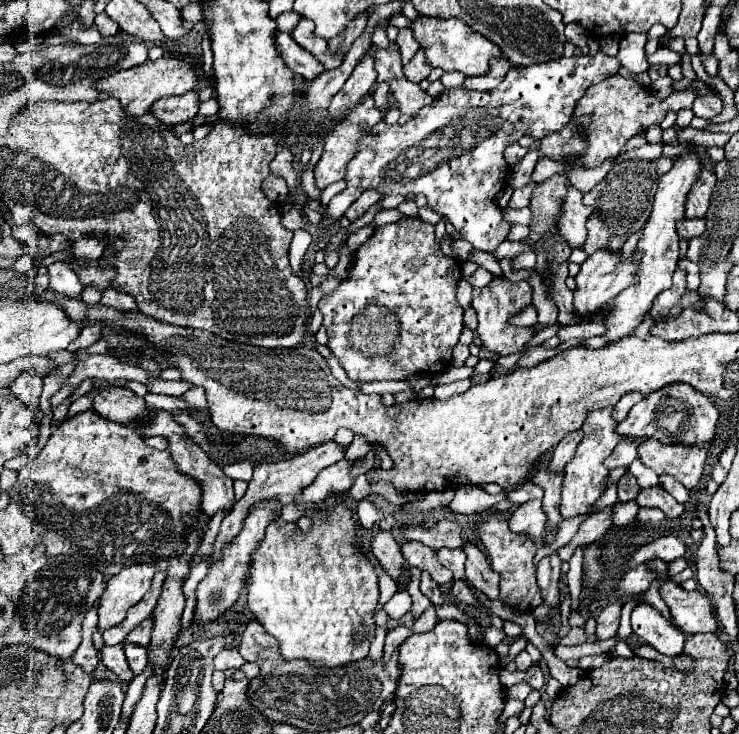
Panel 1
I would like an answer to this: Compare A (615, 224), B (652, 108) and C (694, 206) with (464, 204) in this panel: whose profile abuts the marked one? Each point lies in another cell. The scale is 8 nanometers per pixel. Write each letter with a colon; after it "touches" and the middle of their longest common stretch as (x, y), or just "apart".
A: apart
B: touches (588, 88)
C: apart

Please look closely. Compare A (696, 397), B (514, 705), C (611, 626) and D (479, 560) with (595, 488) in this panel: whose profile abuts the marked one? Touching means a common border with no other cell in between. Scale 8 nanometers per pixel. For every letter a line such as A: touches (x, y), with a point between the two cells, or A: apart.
A: touches (615, 429)
B: apart
C: apart
D: apart

